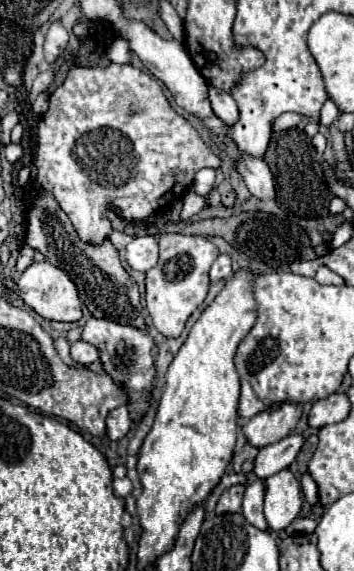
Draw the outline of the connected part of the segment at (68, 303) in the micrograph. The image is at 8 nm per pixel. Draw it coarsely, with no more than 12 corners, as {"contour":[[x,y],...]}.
{"contour":[[33,263],[19,297],[43,319],[83,317],[77,287],[59,267]]}

